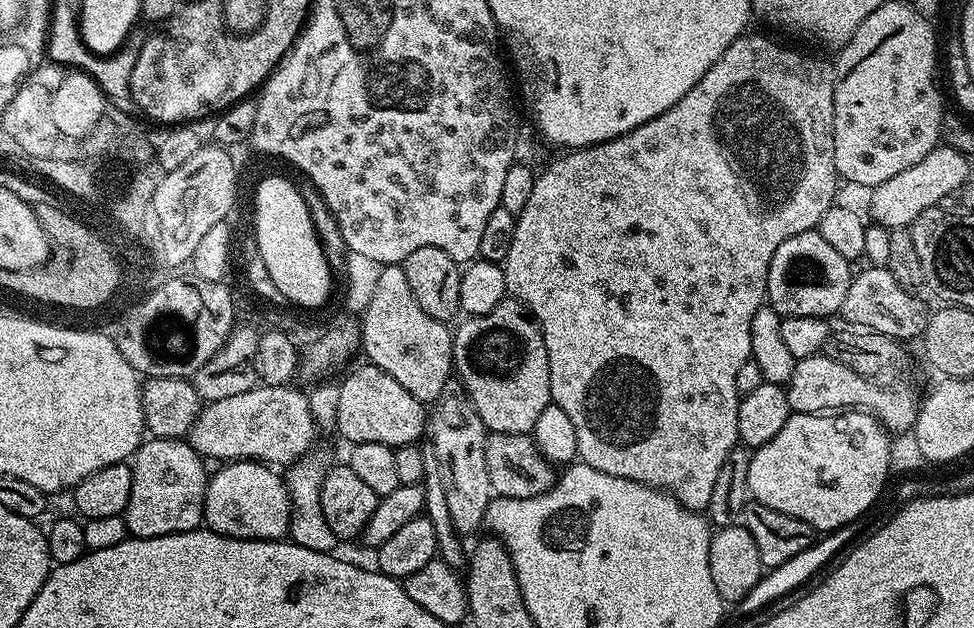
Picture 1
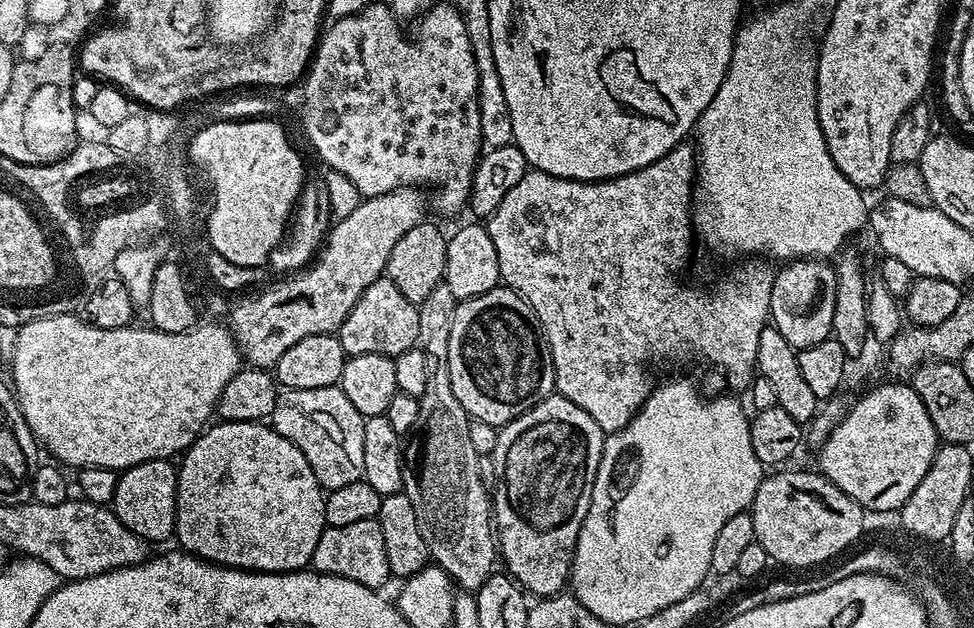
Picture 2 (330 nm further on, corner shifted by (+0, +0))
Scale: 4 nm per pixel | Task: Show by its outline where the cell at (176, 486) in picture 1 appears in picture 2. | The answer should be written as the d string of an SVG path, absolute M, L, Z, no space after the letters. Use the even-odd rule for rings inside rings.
M166 459L142 462L119 473L110 507L126 530L134 530L149 542L169 539L175 533L177 471L177 465Z

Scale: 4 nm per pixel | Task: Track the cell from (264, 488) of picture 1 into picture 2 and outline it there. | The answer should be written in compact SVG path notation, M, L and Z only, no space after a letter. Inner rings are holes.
M251 420L250 422L213 423L205 427L196 441L183 453L176 473L176 530L174 540L185 552L191 552L199 560L207 560L209 564L220 564L223 568L245 568L248 572L298 572L307 569L312 562L314 546L318 546L318 538L322 538L324 529L324 497L325 489L320 487L318 478L314 478L314 470L310 470L310 462L306 462L306 454L290 442L290 438L282 438L267 423Z

